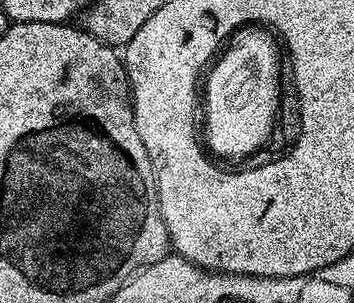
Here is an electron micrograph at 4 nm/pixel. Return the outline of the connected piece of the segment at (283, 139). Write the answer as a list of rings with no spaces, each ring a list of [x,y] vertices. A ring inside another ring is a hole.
[[[251,21],[235,29],[230,44],[207,70],[206,84],[202,89],[202,141],[207,149],[206,159],[214,159],[214,163],[222,165],[240,163],[244,169],[258,171],[262,171],[262,167],[273,167],[287,160],[306,135],[305,110],[302,108],[304,96],[298,90],[299,84],[295,60],[289,53],[284,29],[281,30],[274,23],[261,21]]]

